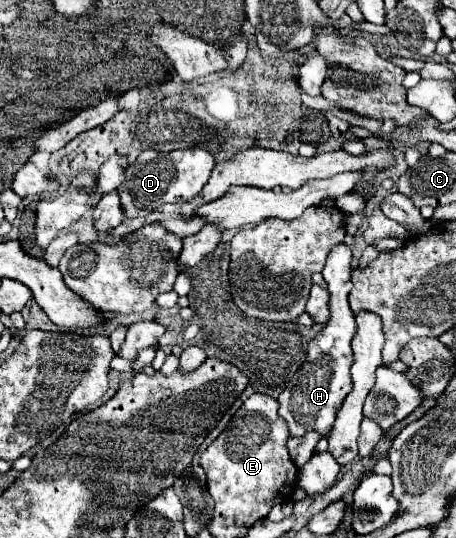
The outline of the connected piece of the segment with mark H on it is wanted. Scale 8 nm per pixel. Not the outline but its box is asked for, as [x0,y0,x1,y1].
[277,245,355,437]

